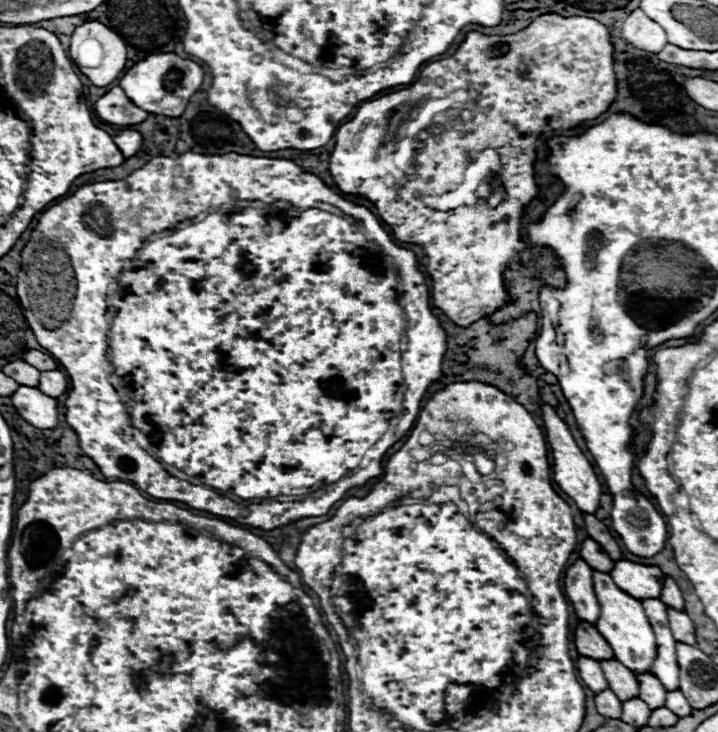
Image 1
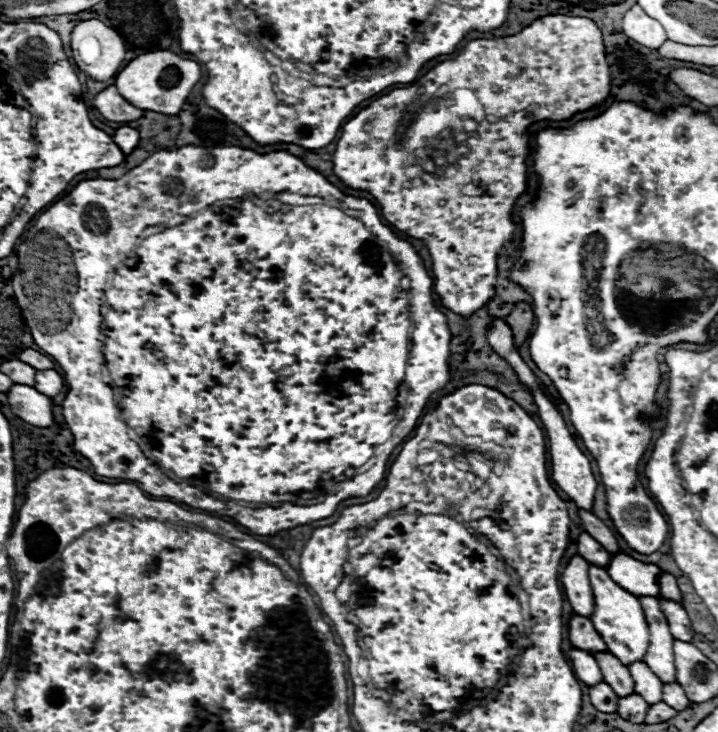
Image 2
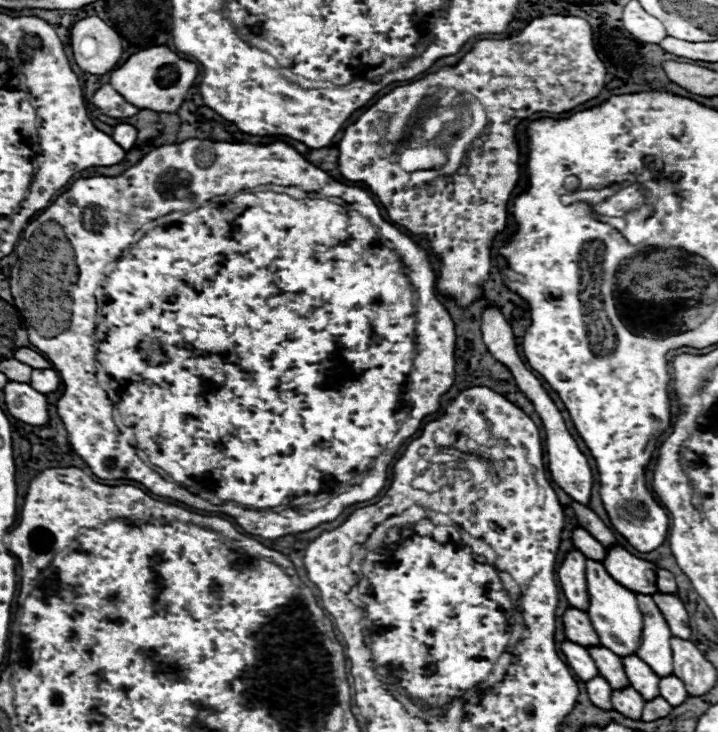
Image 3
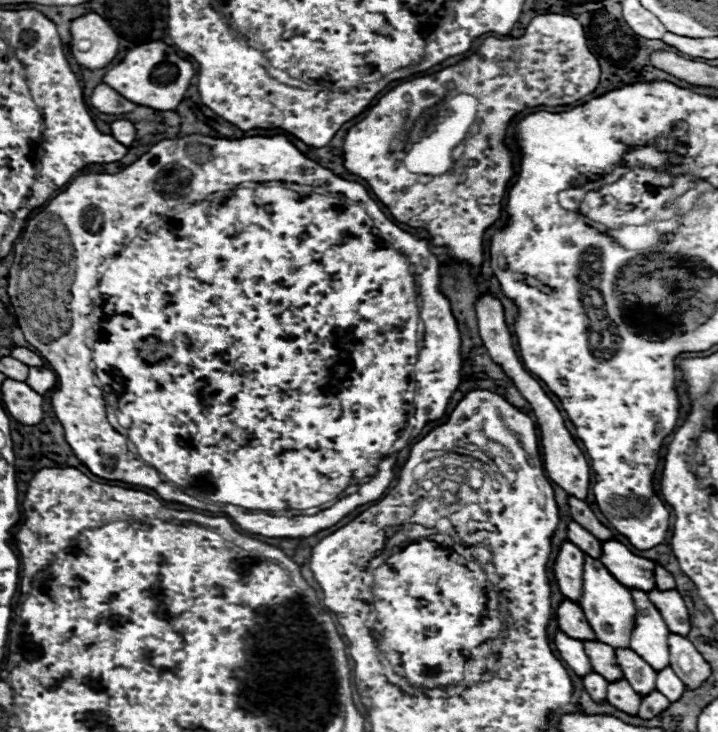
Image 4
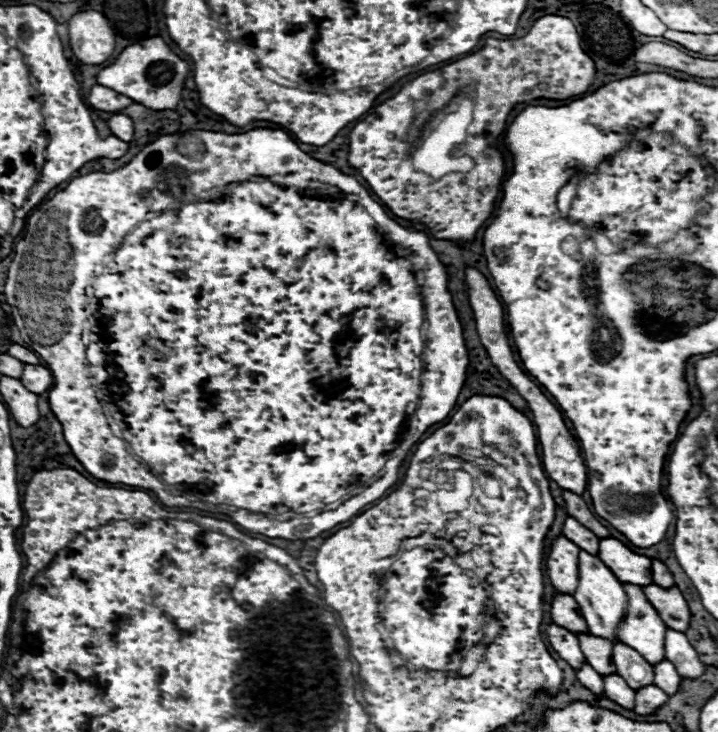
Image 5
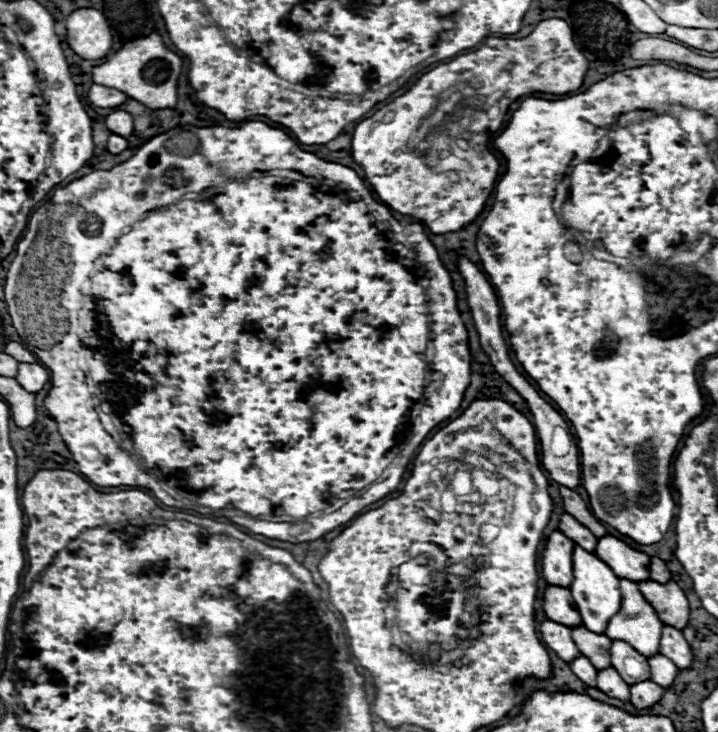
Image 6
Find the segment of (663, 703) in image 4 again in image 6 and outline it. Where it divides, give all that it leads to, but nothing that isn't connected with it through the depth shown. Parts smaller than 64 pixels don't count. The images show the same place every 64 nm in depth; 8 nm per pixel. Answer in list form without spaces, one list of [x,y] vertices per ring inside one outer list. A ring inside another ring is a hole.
[[[650,680],[648,682],[640,682],[640,684],[634,684],[634,686],[630,686],[630,690],[632,690],[632,704],[638,710],[644,710],[644,708],[654,706],[664,696],[662,686],[654,684]]]

